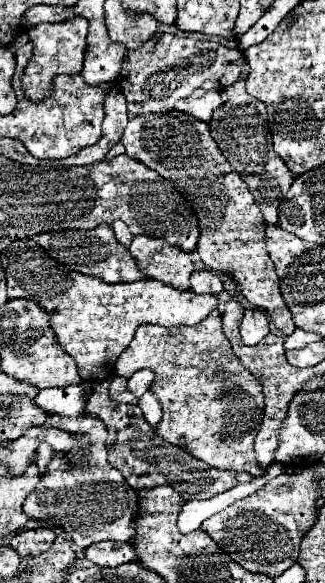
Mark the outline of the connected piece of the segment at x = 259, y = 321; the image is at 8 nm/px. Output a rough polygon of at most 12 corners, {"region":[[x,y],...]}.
{"region":[[249,309],[241,321],[245,345],[257,345],[269,333],[263,311]]}

